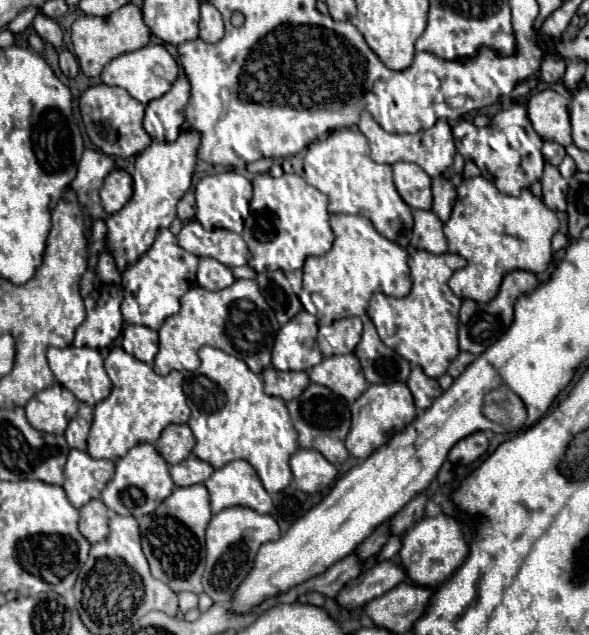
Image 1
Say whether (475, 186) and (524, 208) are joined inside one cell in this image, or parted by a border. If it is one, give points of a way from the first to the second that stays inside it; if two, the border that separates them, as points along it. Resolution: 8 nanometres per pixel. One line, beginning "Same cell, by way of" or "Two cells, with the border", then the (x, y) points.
Same cell, by way of (484, 205), (509, 216)

